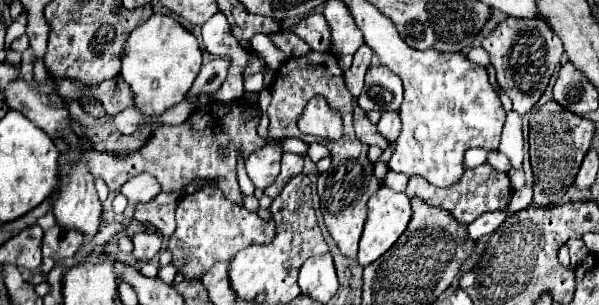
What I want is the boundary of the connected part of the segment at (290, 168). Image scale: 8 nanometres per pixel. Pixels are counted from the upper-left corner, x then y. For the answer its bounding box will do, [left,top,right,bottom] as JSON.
[263,153,303,199]

